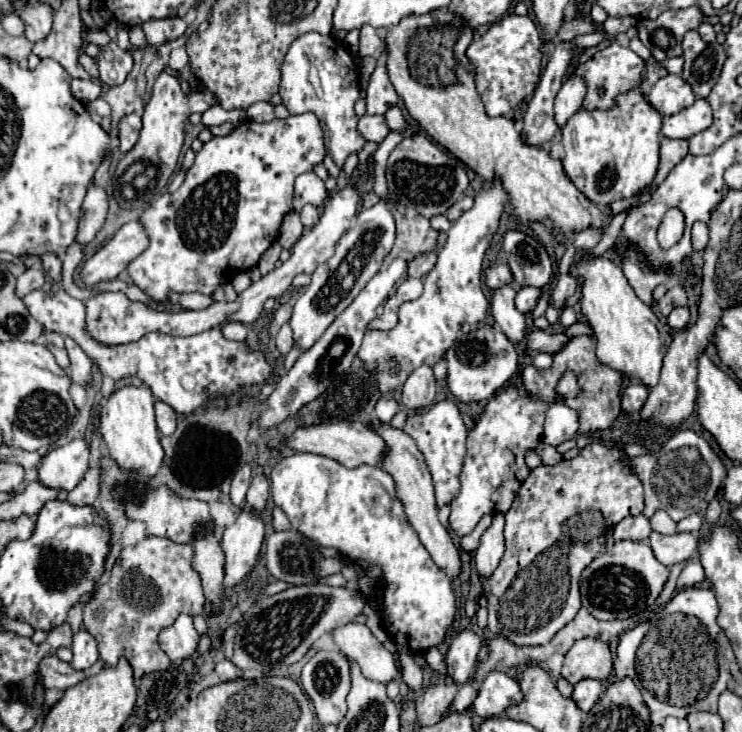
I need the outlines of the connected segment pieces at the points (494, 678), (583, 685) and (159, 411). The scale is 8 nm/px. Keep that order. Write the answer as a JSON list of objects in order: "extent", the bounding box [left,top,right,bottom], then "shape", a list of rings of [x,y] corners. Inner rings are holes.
[{"extent":[471,670,521,716],"shape":[[[493,670],[483,680],[471,704],[471,710],[477,716],[503,716],[505,708],[517,702],[521,702],[521,688],[517,680],[513,680],[505,672]]]},{"extent":[573,678,603,712],"shape":[[[585,678],[585,680],[579,680],[575,686],[573,686],[573,700],[575,704],[583,710],[583,712],[589,712],[589,708],[593,708],[593,704],[599,700],[603,688],[601,688],[601,682],[599,680],[593,680],[593,678]]]},{"extent":[155,400,175,436],"shape":[[[157,400],[155,402],[155,418],[157,418],[157,428],[161,434],[169,436],[175,432],[175,410],[169,404]]]}]

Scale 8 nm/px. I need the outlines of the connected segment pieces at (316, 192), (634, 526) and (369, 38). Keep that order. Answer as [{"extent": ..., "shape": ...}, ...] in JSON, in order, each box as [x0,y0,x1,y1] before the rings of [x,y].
[{"extent":[293,172,327,212],"shape":[[[315,172],[299,174],[295,180],[295,196],[293,196],[293,208],[299,212],[305,204],[323,204],[327,198],[327,190],[323,180]]]},{"extent":[613,514,651,540],"shape":[[[643,514],[627,516],[613,526],[613,540],[647,540],[651,532],[649,518]]]},{"extent":[359,26,381,58],"shape":[[[365,26],[361,28],[361,44],[359,44],[359,56],[365,58],[365,56],[377,56],[377,52],[381,50],[381,36],[375,28],[371,26]]]}]

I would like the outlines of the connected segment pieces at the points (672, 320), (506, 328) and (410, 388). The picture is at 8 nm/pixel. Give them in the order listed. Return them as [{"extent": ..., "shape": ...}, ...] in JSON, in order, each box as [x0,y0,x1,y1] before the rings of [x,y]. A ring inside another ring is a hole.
[{"extent":[667,308,689,330],"shape":[[[673,308],[673,312],[667,316],[667,322],[673,330],[683,330],[689,324],[689,310],[687,308]]]},{"extent":[491,284,525,344],"shape":[[[503,284],[493,292],[491,298],[491,314],[495,318],[495,324],[509,336],[509,340],[513,340],[513,344],[525,338],[525,316],[515,308],[515,294],[517,290],[513,284]]]},{"extent":[401,364,435,410],"shape":[[[423,364],[419,366],[403,384],[403,394],[401,394],[401,404],[407,406],[409,410],[425,408],[435,402],[435,376],[433,368]]]}]

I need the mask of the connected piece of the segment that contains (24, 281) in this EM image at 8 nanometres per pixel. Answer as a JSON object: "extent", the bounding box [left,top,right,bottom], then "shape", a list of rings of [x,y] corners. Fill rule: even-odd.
{"extent":[17,268,45,298],"shape":[[[27,268],[19,278],[17,278],[17,296],[23,298],[31,290],[37,290],[45,284],[45,272],[41,268]]]}

